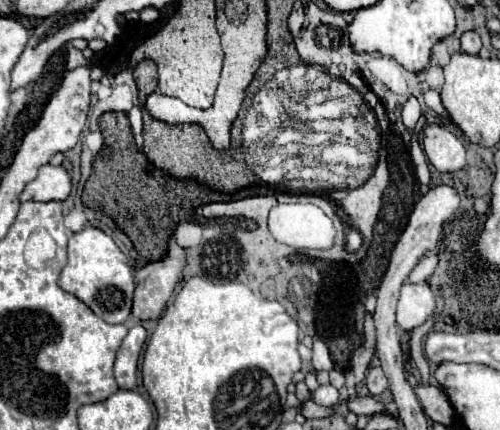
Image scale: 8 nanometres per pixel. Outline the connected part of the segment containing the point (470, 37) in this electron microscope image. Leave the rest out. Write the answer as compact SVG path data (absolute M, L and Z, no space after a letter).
M465 31L461 35L461 51L469 53L469 55L477 55L481 49L481 39L475 31Z

